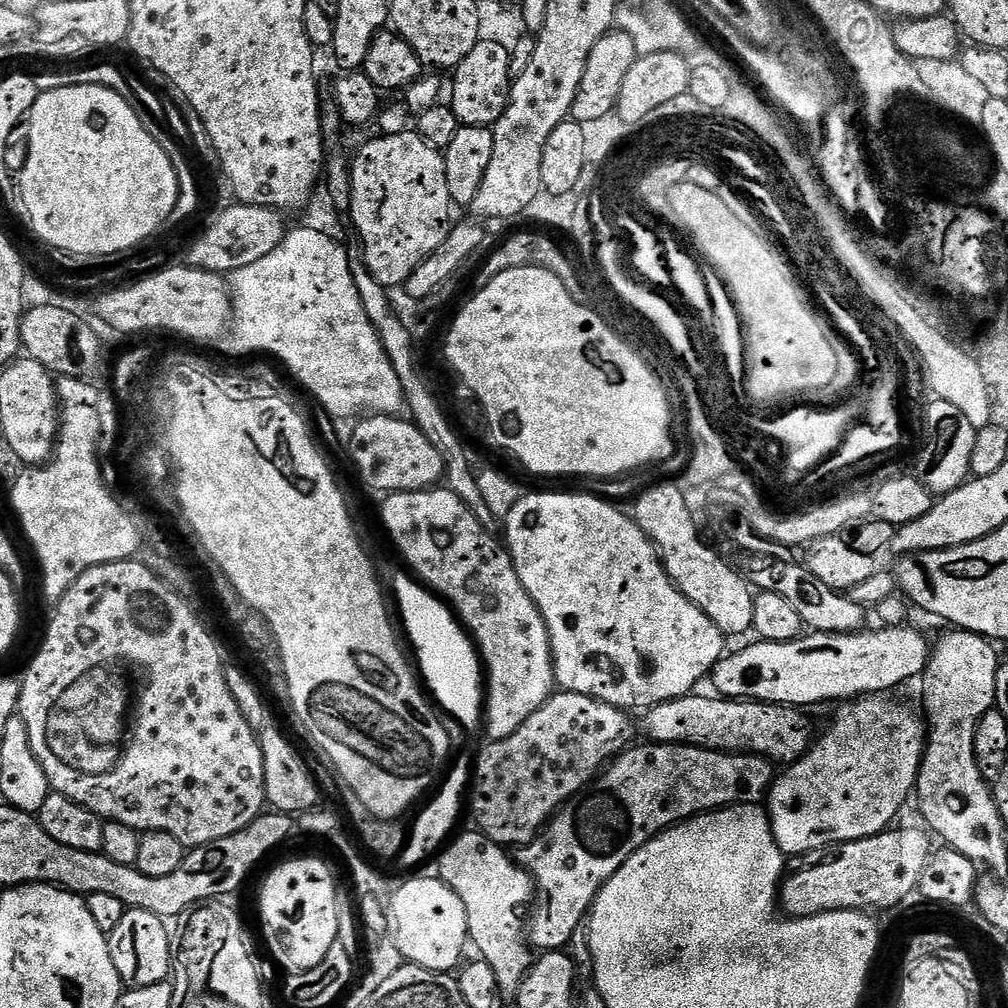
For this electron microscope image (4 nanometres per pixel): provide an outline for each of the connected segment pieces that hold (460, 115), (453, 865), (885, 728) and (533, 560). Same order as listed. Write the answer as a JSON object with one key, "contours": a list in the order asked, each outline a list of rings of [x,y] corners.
{"contours":[[[[479,40],[462,58],[462,62],[451,73],[452,99],[450,105],[461,125],[470,128],[491,128],[502,118],[508,105],[508,91],[512,88],[514,77],[510,74],[511,51],[499,42]]],[[[479,830],[471,831],[462,833],[460,837],[457,835],[439,853],[441,856],[438,876],[446,886],[450,886],[450,890],[454,890],[454,894],[458,894],[458,898],[462,898],[462,906],[466,906],[468,935],[471,943],[473,945],[476,943],[476,948],[480,951],[477,952],[479,959],[487,962],[494,970],[494,974],[498,974],[498,986],[501,993],[505,997],[512,998],[522,986],[524,975],[534,963],[534,952],[530,947],[529,937],[526,935],[526,917],[529,915],[530,905],[534,900],[534,885],[528,871],[521,868],[513,857],[511,860],[504,853],[507,851],[501,845],[495,844],[489,836]]],[[[873,694],[863,698],[857,698],[851,702],[844,702],[839,705],[840,708],[836,712],[836,717],[832,720],[832,725],[828,728],[828,733],[824,737],[817,739],[815,743],[809,747],[808,753],[801,758],[795,760],[793,764],[787,765],[783,769],[784,772],[775,777],[772,781],[772,787],[768,790],[766,797],[766,811],[768,820],[772,824],[772,833],[776,839],[776,844],[780,847],[780,851],[785,857],[803,856],[805,852],[813,852],[819,848],[825,848],[831,844],[841,844],[842,842],[854,842],[862,838],[870,838],[877,836],[879,832],[886,832],[893,827],[896,815],[904,808],[904,803],[909,803],[910,797],[913,795],[916,786],[916,776],[919,774],[920,760],[924,756],[924,741],[926,739],[926,724],[923,719],[912,708],[907,708],[904,704],[899,704],[896,700],[888,700],[887,695]]],[[[532,492],[521,495],[508,516],[503,517],[504,536],[506,547],[510,558],[514,562],[514,570],[518,570],[518,578],[522,578],[522,586],[526,586],[526,594],[534,598],[534,606],[542,614],[546,622],[546,630],[550,634],[550,646],[552,647],[552,661],[554,662],[554,674],[557,685],[563,691],[574,694],[586,694],[595,700],[606,702],[615,708],[633,710],[647,710],[656,704],[661,704],[667,700],[673,700],[679,696],[687,696],[693,691],[692,688],[700,679],[707,677],[712,668],[725,655],[726,637],[724,633],[698,610],[681,594],[672,583],[672,579],[664,571],[664,565],[660,562],[660,553],[656,551],[656,545],[649,540],[648,535],[636,524],[631,515],[623,516],[619,512],[615,503],[601,498],[595,494],[588,496],[575,496],[572,492]]]]}

